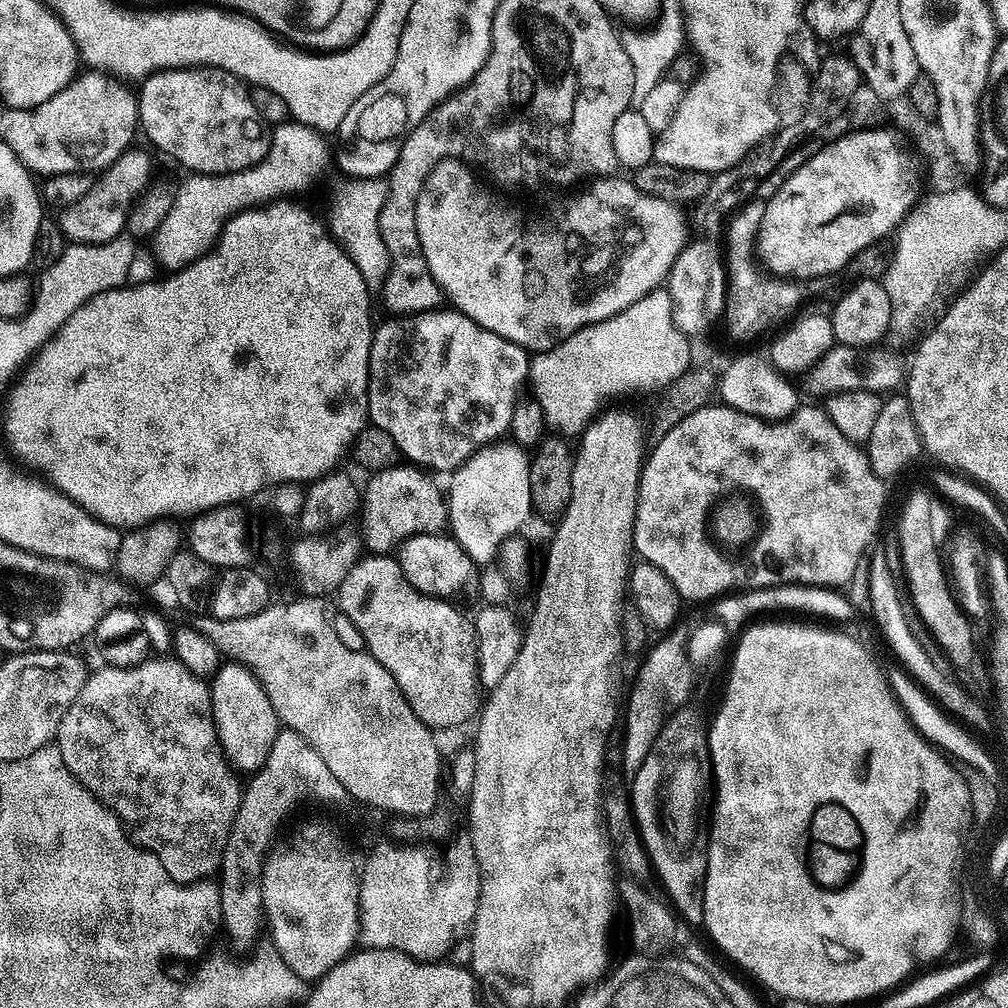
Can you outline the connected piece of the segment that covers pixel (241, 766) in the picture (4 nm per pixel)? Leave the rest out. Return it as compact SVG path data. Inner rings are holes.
M239 662L221 663L211 677L210 687L212 689L212 717L216 723L220 745L234 768L241 773L255 774L266 762L266 754L270 754L270 746L274 746L274 738L282 727L280 719L274 714L274 706L270 706L270 698L266 698L266 690L256 680L256 675L251 669Z

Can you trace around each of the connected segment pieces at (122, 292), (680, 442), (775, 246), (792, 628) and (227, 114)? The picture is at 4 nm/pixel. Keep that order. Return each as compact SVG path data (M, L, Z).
M281 198L275 199L271 203L264 203L259 206L245 208L243 212L237 212L224 223L224 229L220 232L220 237L212 245L212 251L205 256L200 256L192 264L188 264L183 271L173 271L165 275L165 280L156 280L153 284L138 284L115 288L109 292L98 294L90 298L66 322L56 335L35 355L31 366L23 373L24 380L17 386L16 392L8 406L8 417L4 420L4 432L8 435L8 440L13 448L30 463L38 468L44 468L43 475L50 481L52 487L60 489L66 493L75 504L85 508L90 515L103 524L108 524L112 528L127 530L130 528L140 528L143 524L148 524L152 520L161 518L188 516L208 512L211 508L222 508L225 506L236 506L240 500L248 500L255 492L271 490L276 484L282 482L298 482L304 484L316 480L319 476L325 476L327 472L333 471L337 467L336 456L345 455L346 449L351 445L352 438L357 435L369 423L368 418L368 367L370 366L370 346L372 345L372 334L374 331L374 319L372 320L372 296L373 293L368 287L366 278L354 266L354 262L344 253L344 248L331 231L316 216L311 216L300 204L295 204L295 199Z
M707 406L682 418L677 425L658 445L654 445L647 453L644 469L640 475L638 490L638 506L636 521L632 531L634 552L643 563L652 564L674 586L681 601L708 600L719 598L737 590L773 587L776 584L812 584L821 586L844 586L854 574L854 566L858 566L858 558L862 558L873 547L877 539L876 531L880 528L880 519L884 516L884 484L885 481L874 470L868 461L868 453L853 440L848 440L828 419L827 411L821 408L801 406L785 420L761 420L739 412L737 408L727 406Z
M888 126L847 132L817 147L815 154L806 163L785 175L780 189L764 205L758 237L758 252L763 263L773 273L812 282L815 276L828 276L846 267L859 252L866 251L883 236L891 237L904 223L908 213L916 208L922 196L922 164L916 161L915 155L917 153Z
M753 623L753 624L752 624L752 625L751 625L751 626L748 626L748 627L745 627L745 628L744 628L744 629L743 629L743 631L741 631L741 632L744 632L744 631L745 631L745 632L744 632L744 633L742 633L742 634L741 634L741 636L740 636L740 645L738 645L738 646L737 646L737 648L736 648L736 653L734 653L734 654L733 654L733 656L732 656L732 665L730 665L730 666L729 666L729 668L728 668L728 681L726 681L726 682L725 682L725 684L724 684L724 697L722 697L722 698L721 698L721 700L720 700L720 705L718 705L718 706L717 706L717 708L716 708L716 713L714 713L714 714L713 714L713 716L712 716L712 725L711 725L711 724L710 724L710 723L709 723L709 724L708 724L708 725L707 725L707 728L706 728L706 735L707 735L707 737L708 737L708 762L709 762L709 765L710 765L710 776L711 776L711 779L712 779L712 780L713 780L713 781L714 781L714 788L715 788L715 784L716 784L716 805L714 805L714 806L713 806L713 808L712 808L712 829L710 829L710 830L709 830L709 832L706 832L706 859L707 859L707 864L706 864L706 866L705 866L705 878L704 878L704 918L703 918L703 921L702 921L702 924L703 924L703 927L705 927L705 926L706 926L706 927L708 927L708 932L709 932L709 934L710 934L710 935L712 935L712 940L713 940L713 942L714 942L714 943L716 943L716 944L717 944L717 946L718 946L718 947L720 947L720 948L721 948L721 950L722 950L722 951L724 951L724 952L725 952L725 954L726 954L726 955L728 955L728 956L729 956L729 958L730 958L730 959L732 959L732 960L733 960L733 962L734 962L734 963L736 963L736 964L741 964L741 966L742 966L742 967L744 967L744 968L745 968L745 970L746 970L746 971L748 971L748 972L749 972L749 974L750 974L750 975L752 975L752 976L757 976L757 978L758 978L758 979L760 979L760 980L761 980L761 982L762 982L762 983L764 983L764 984L765 984L765 986L766 986L766 987L768 987L768 988L769 988L769 990L770 990L770 991L772 991L772 992L777 992L777 994L778 994L778 995L780 995L780 996L789 996L789 998L790 998L790 999L792 999L792 1000L805 1000L805 1002L806 1002L806 1003L808 1003L808 1004L852 1004L852 1003L854 1003L854 1002L855 1002L855 1000L868 1000L868 999L870 999L870 998L871 998L871 996L876 996L876 995L878 995L878 994L879 994L879 992L882 992L882 993L881 993L881 994L888 994L888 993L891 993L891 992L892 992L892 991L893 991L893 989L895 989L895 988L896 988L896 987L897 987L897 986L900 986L900 985L903 985L903 984L904 984L904 983L905 983L905 981L907 981L907 980L908 980L908 979L909 979L909 977L911 977L911 976L912 976L912 975L913 975L913 972L914 972L914 971L912 971L912 967L914 967L914 966L915 966L915 964L916 964L916 960L936 960L936 959L938 959L938 958L939 958L939 956L944 956L944 955L946 955L946 954L947 954L947 952L948 952L948 950L949 950L949 952L950 952L950 949L951 949L951 948L952 948L952 947L953 947L953 944L954 944L954 941L955 941L955 940L956 940L956 939L957 939L957 936L958 936L958 929L959 929L959 927L960 927L960 909L961 909L961 901L960 901L960 889L959 889L959 887L958 887L958 861L959 861L959 860L960 860L960 859L961 859L961 856L962 856L962 837L963 837L963 836L964 836L964 835L965 835L965 833L967 833L967 831L968 831L968 829L969 829L969 824L970 824L970 823L972 823L972 810L971 810L971 800L970 800L970 790L969 790L969 785L970 785L970 784L969 784L969 781L968 781L968 780L966 780L966 781L964 781L964 780L963 780L963 778L962 778L962 777L960 777L960 772L959 772L959 770L958 770L958 769L956 769L956 768L952 768L952 765L954 765L954 764L953 764L953 761L952 761L952 760L951 760L951 759L948 759L948 758L945 758L945 757L944 757L944 756L943 756L943 755L941 755L941 753L940 753L940 752L939 752L939 751L937 751L937 749L936 749L936 748L935 748L935 747L933 747L933 746L932 746L932 744L930 744L930 743L929 743L929 742L927 742L927 740L925 740L925 739L924 739L924 737L922 737L922 736L921 736L921 735L920 735L920 734L919 734L919 733L918 733L918 732L917 732L917 730L916 730L916 728L915 728L915 726L914 726L914 725L913 725L913 724L912 724L912 723L911 723L911 721L909 721L909 720L908 720L908 716L907 716L907 714L906 714L906 713L905 713L905 712L904 712L904 711L903 711L903 709L902 709L902 708L901 708L901 706L900 706L900 704L899 704L899 702L898 702L898 701L897 701L897 700L896 700L896 696L895 696L895 694L894 694L894 693L892 693L892 691L891 691L891 689L890 689L890 688L889 688L889 686L888 686L888 677L887 677L887 675L885 675L885 673L884 673L884 672L883 672L883 671L882 671L882 668L881 668L881 672L880 672L880 668L879 668L879 666L878 666L878 665L876 665L876 664L875 664L875 662L874 662L874 661L872 661L872 656L871 656L871 654L870 654L870 653L868 653L868 652L867 652L867 650L866 650L866 649L864 649L864 648L863 648L863 646L862 646L862 645L860 645L860 644L859 644L859 642L858 642L858 641L856 641L856 640L855 640L855 638L854 638L854 637L852 637L852 636L847 636L847 634L846 634L846 633L844 633L844 632L831 632L831 630L830 630L830 629L828 629L828 628L815 628L815 626L814 626L814 625L812 625L812 624L756 624L756 625L755 625L755 624L756 624L756 623Z
M165 68L162 72L154 72L151 76L145 76L142 85L138 90L138 103L140 106L140 122L138 125L142 136L145 136L151 147L157 153L165 152L172 160L177 160L187 171L192 174L200 173L202 175L230 175L232 172L244 171L247 168L253 168L256 164L262 162L263 156L267 153L268 139L266 135L266 125L261 120L258 110L254 110L251 91L234 74L230 74L221 68Z

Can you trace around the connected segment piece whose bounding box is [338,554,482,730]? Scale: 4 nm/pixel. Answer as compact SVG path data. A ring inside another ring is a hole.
M368 554L360 559L340 583L339 596L345 618L364 639L363 647L394 674L394 682L398 682L406 702L410 702L410 710L418 714L427 728L456 728L477 715L482 704L482 687L476 675L475 626L452 605L455 603L439 596L427 596L410 586L402 574L399 559L388 554Z

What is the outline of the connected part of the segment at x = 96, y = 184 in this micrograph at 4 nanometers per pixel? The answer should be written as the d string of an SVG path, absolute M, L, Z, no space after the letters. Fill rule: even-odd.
M129 147L128 151L89 183L86 194L82 194L78 202L74 202L59 213L60 228L73 245L105 244L127 229L128 216L132 213L132 208L148 192L153 183L151 181L153 153L143 152L142 149L136 147Z

